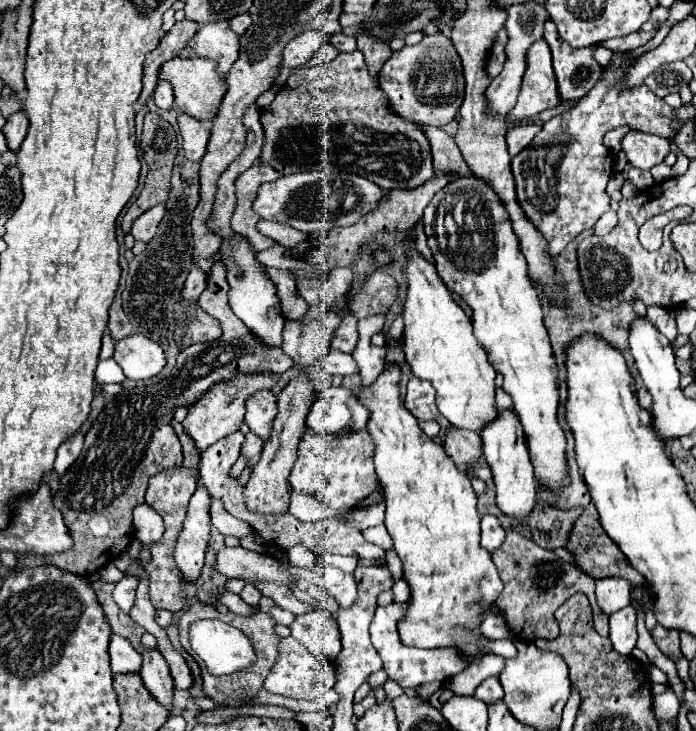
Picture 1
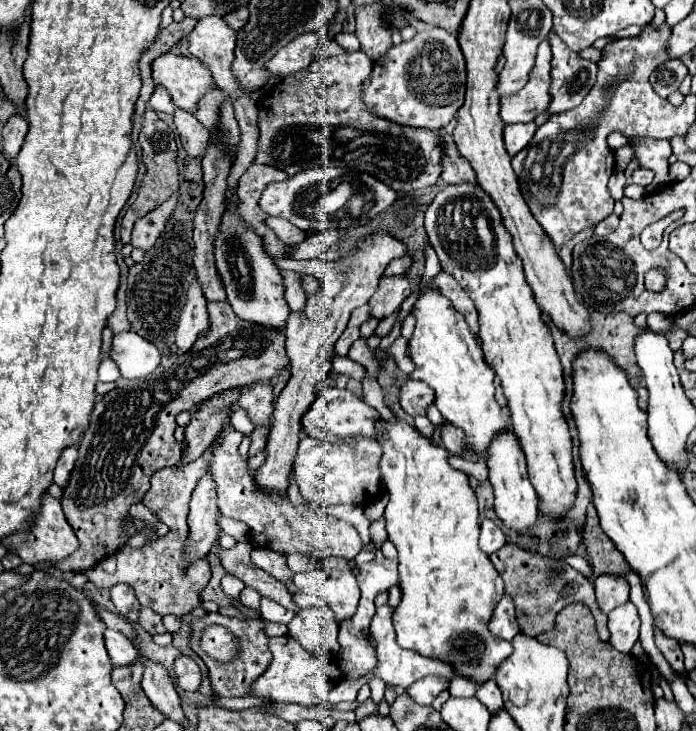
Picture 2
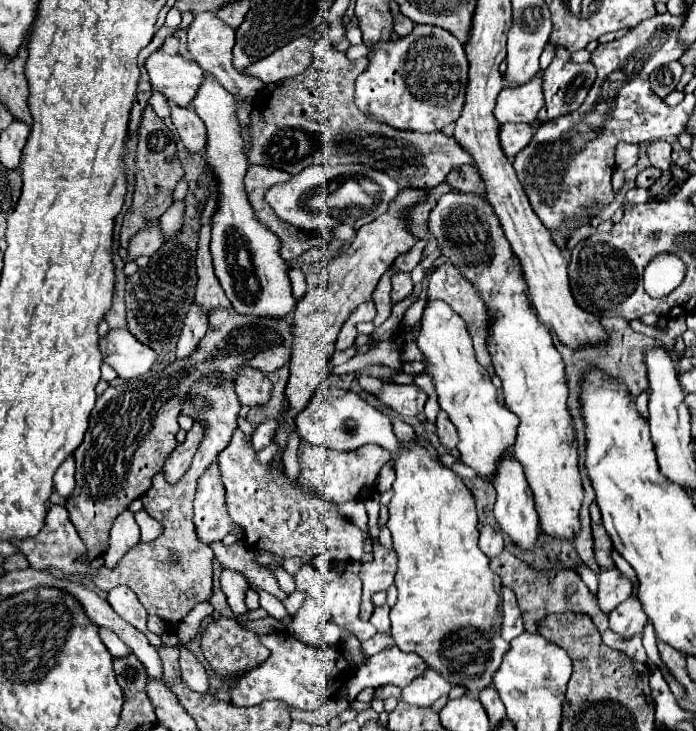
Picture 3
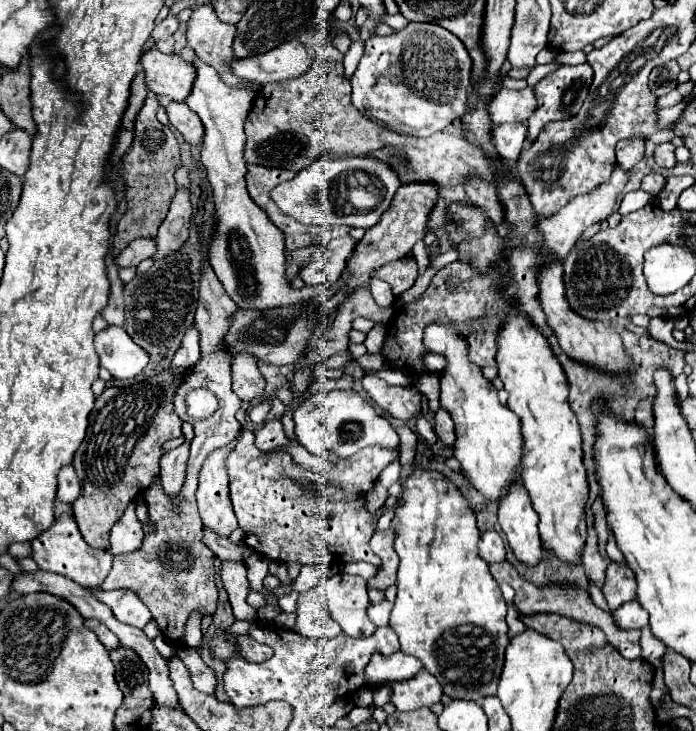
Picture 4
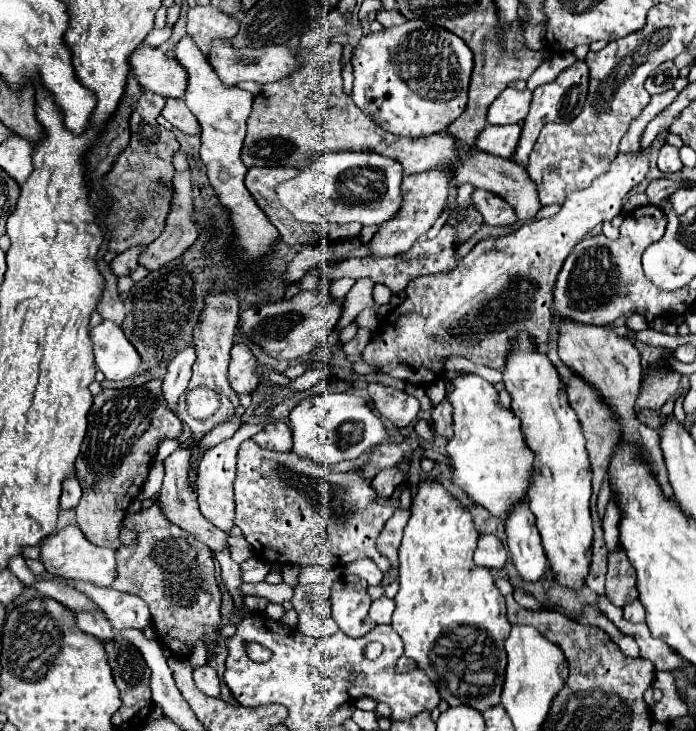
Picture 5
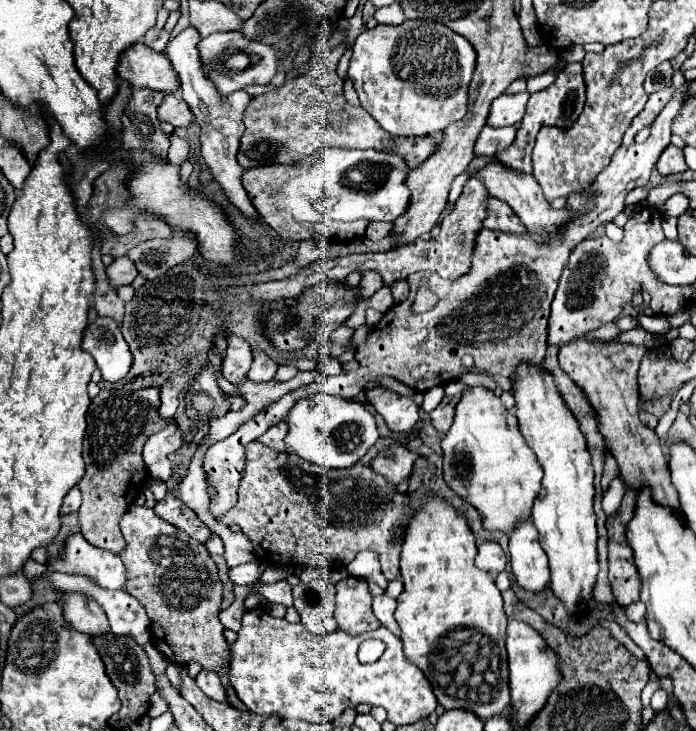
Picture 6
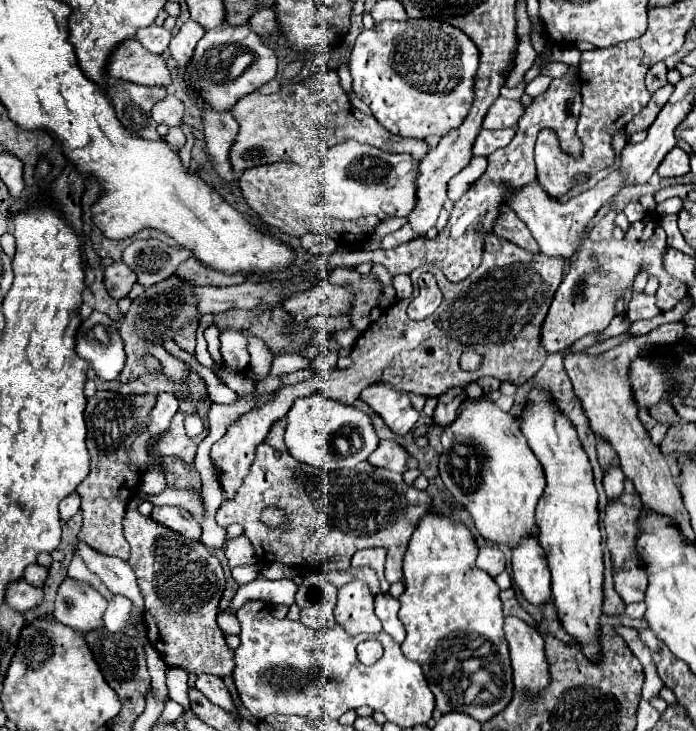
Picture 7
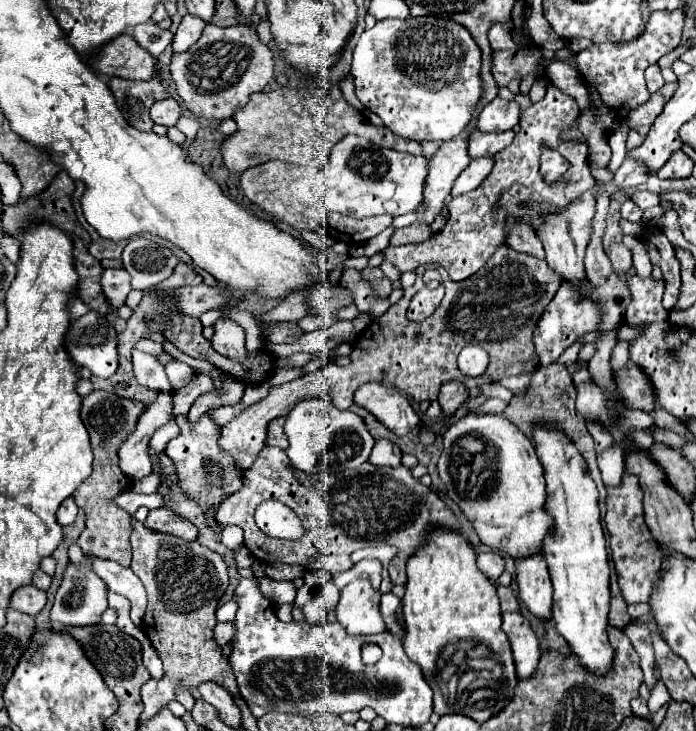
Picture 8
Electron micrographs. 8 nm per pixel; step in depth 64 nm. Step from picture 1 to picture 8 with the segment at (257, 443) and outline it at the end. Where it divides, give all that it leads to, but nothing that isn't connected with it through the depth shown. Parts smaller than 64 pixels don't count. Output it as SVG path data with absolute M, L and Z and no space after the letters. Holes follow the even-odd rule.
M276 418L270 422L268 426L268 438L266 442L270 446L278 446L282 450L286 450L286 436L284 436L284 418Z

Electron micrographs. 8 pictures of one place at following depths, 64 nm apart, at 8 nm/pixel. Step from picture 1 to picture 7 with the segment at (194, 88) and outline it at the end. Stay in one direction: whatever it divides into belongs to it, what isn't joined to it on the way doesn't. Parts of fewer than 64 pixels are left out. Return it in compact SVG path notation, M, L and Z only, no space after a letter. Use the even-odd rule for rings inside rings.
M126 40L114 50L108 64L108 74L112 78L142 86L168 88L172 84L172 74L164 56L152 54L138 40Z

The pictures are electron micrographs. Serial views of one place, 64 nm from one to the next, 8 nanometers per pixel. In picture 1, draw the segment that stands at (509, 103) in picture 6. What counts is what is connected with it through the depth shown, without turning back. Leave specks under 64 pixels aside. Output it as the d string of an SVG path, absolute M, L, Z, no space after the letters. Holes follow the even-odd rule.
M536 40L526 56L526 80L520 88L518 102L508 114L508 120L526 120L538 116L548 108L560 104L556 92L556 76L552 72L552 58L546 40Z

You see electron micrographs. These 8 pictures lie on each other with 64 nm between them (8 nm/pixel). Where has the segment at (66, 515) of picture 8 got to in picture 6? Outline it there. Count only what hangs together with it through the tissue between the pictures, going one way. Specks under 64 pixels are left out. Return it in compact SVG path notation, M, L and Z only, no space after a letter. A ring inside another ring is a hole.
M72 486L72 488L68 490L68 494L64 496L64 502L62 502L60 512L62 512L62 514L76 512L76 510L80 508L80 500L82 500L82 496L80 496L80 488L78 488L78 486Z

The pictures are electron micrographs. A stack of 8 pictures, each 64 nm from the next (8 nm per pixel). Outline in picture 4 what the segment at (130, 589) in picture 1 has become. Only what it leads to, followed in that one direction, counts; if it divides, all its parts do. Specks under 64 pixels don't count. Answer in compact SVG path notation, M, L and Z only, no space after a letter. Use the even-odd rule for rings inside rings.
M126 588L112 590L112 592L98 590L96 598L102 600L104 604L108 604L110 610L114 612L114 616L124 624L144 628L148 624L148 620L152 618L150 610L142 604L142 600L132 590L126 590Z

